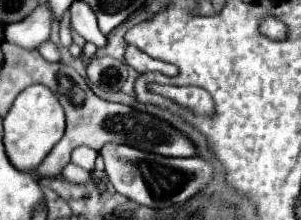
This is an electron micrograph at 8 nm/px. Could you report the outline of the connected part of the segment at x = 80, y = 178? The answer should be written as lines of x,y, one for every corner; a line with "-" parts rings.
67,164
67,166
63,168
61,174
63,174
63,178
67,178
69,182
87,182
87,180
91,178
89,172
81,170
81,168
75,166
75,164

